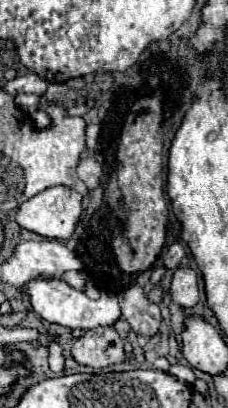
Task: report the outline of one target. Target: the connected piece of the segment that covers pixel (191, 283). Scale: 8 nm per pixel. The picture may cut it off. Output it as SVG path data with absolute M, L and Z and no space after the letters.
M180 267L172 275L170 283L172 301L184 309L192 309L198 303L198 277L190 267Z

